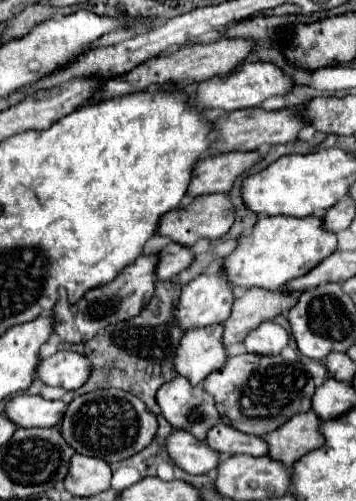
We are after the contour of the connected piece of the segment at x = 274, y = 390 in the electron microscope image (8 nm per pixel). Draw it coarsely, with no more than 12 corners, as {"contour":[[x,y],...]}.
{"contour":[[241,354],[203,380],[225,424],[263,436],[311,408],[301,362]]}

